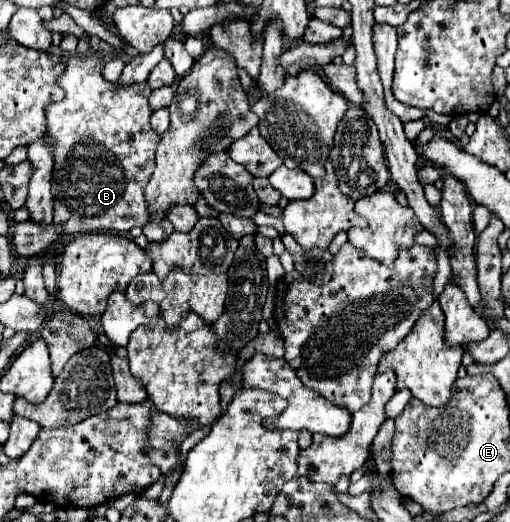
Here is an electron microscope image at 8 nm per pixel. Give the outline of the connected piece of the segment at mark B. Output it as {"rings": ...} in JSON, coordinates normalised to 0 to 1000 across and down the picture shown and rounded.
{"rings":[[[141,103],[125,111],[129,119],[129,134],[125,142],[114,149],[114,165],[125,169],[129,184],[122,195],[114,199],[98,199],[90,203],[90,261],[102,272],[102,295],[106,295],[106,330],[102,330],[102,372],[106,372],[106,429],[118,433],[122,448],[153,448],[153,444],[176,444],[176,441],[212,441],[212,444],[251,444],[267,433],[282,433],[286,429],[286,383],[278,379],[278,364],[286,360],[286,349],[294,345],[298,330],[302,330],[302,291],[310,280],[310,257],[294,245],[294,161],[278,157],[271,165],[247,165],[247,172],[224,172],[224,161],[208,157],[200,149],[200,126],[208,119],[204,107],[157,107],[157,103]]]}

